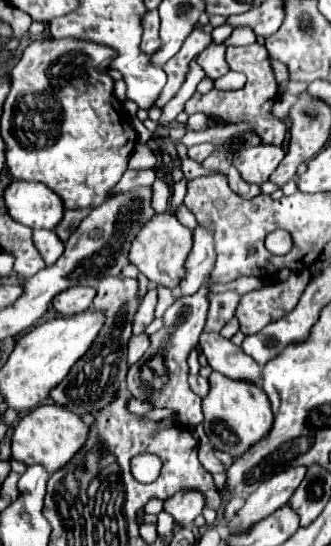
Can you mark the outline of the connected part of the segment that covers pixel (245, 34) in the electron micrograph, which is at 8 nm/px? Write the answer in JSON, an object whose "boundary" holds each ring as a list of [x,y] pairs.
{"boundary":[[[249,27],[235,28],[226,41],[222,43],[225,47],[228,46],[246,46],[256,42],[256,35]]]}

